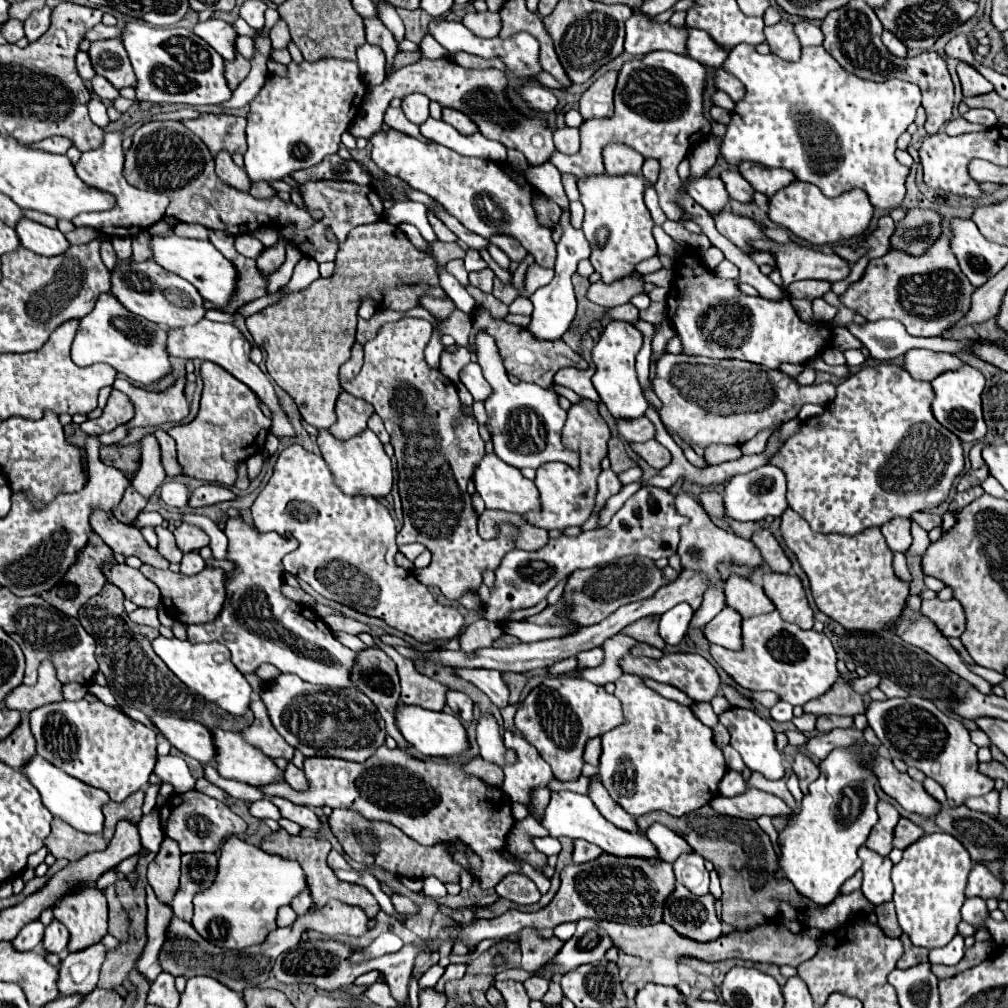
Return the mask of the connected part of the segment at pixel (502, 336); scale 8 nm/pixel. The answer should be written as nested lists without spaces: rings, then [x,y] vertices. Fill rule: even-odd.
[[[477,308],[477,316],[473,318],[473,332],[471,332],[471,344],[469,348],[473,348],[473,338],[475,338],[475,332],[477,330],[485,330],[489,332],[497,346],[499,346],[499,352],[501,352],[501,358],[505,362],[505,370],[513,376],[517,376],[521,382],[533,382],[533,384],[539,384],[543,388],[549,388],[551,382],[553,382],[553,376],[559,368],[565,368],[565,366],[575,366],[575,368],[587,368],[589,364],[577,354],[573,352],[563,340],[553,340],[553,342],[543,342],[543,340],[537,340],[533,338],[525,328],[521,326],[513,326],[513,324],[507,324],[505,320],[495,320],[491,318],[491,314],[483,308]]]

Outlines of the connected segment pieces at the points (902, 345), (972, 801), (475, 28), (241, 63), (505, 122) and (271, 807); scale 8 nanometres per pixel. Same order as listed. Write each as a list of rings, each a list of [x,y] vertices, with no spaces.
[[[877,320],[877,322],[867,322],[865,326],[851,324],[849,330],[869,348],[871,356],[879,362],[893,360],[913,348],[929,348],[945,352],[947,346],[947,338],[941,340],[941,336],[935,338],[909,336],[909,332],[905,332],[905,326],[897,320]]]
[[[991,790],[989,794],[981,796],[981,798],[969,798],[965,804],[977,812],[985,812],[985,814],[991,814],[991,816],[997,816],[997,796],[999,796],[999,790]]]
[[[467,12],[461,20],[473,34],[481,36],[481,38],[493,38],[499,34],[501,30],[501,20],[497,14],[491,14],[491,12],[485,12],[485,14],[479,14],[479,12]]]
[[[237,52],[237,58],[235,58],[233,62],[225,62],[225,78],[227,78],[229,86],[235,90],[237,84],[249,74],[250,70],[250,61],[245,60],[245,58]]]
[[[445,56],[439,60],[419,60],[415,64],[409,64],[405,68],[399,68],[389,80],[379,84],[377,88],[371,88],[363,100],[365,108],[365,118],[359,118],[349,126],[349,132],[353,136],[361,138],[371,138],[377,134],[383,126],[383,114],[389,108],[389,102],[393,98],[405,98],[413,92],[425,94],[429,100],[439,102],[441,108],[453,108],[469,116],[477,126],[479,132],[489,138],[505,144],[507,148],[515,148],[525,154],[531,166],[543,164],[549,160],[553,154],[553,130],[547,126],[545,118],[539,116],[525,116],[521,114],[511,100],[507,98],[507,74],[497,70],[497,68],[485,68],[485,70],[471,70],[471,68],[461,68],[455,64],[453,58]]]
[[[267,798],[253,802],[249,812],[251,812],[255,818],[261,818],[261,820],[263,820],[263,818],[273,818],[273,820],[279,820],[279,818],[281,818],[281,812],[277,812],[275,804],[273,804],[271,800],[267,800]]]

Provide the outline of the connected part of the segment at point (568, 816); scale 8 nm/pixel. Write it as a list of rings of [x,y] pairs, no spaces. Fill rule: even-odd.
[[[551,792],[551,800],[545,806],[543,814],[535,814],[531,806],[527,806],[529,816],[537,818],[539,824],[549,832],[549,836],[559,838],[559,836],[567,836],[567,838],[583,838],[595,846],[599,846],[601,850],[615,854],[615,856],[643,856],[643,858],[657,858],[657,850],[655,846],[639,834],[633,832],[621,832],[621,828],[613,828],[613,824],[609,824],[609,820],[605,820],[605,816],[601,816],[601,812],[597,812],[595,804],[589,800],[589,796],[583,794],[575,794],[575,792]]]

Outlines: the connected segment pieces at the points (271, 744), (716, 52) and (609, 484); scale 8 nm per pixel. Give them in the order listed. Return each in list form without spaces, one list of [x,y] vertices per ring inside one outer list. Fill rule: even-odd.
[[[253,692],[251,695],[250,710],[254,714],[254,721],[251,726],[243,728],[239,734],[253,744],[255,748],[259,748],[263,754],[267,754],[269,758],[293,758],[293,746],[289,746],[281,734],[277,734],[277,730],[273,728],[267,708],[260,699],[259,694]]]
[[[689,28],[687,30],[687,56],[705,64],[705,66],[711,66],[711,68],[717,68],[723,64],[723,60],[727,58],[727,52],[723,48],[719,48],[707,32],[703,30],[697,30],[697,28]]]
[[[609,468],[609,470],[603,470],[601,476],[599,476],[599,490],[597,490],[597,506],[595,506],[595,512],[611,498],[615,496],[619,490],[623,488],[621,480],[617,478],[617,474]]]

